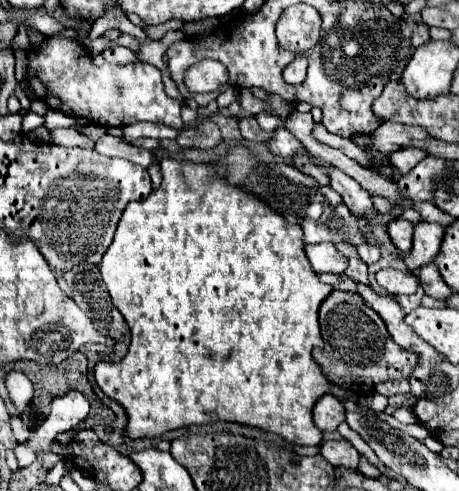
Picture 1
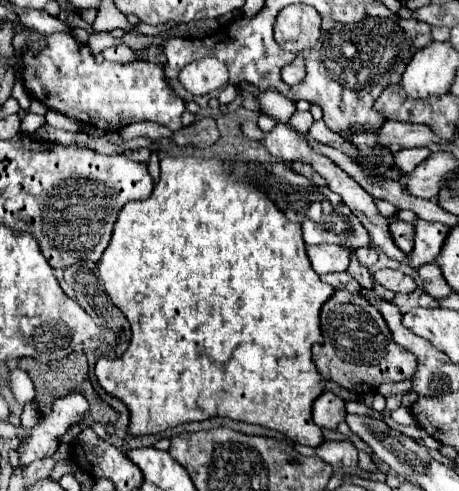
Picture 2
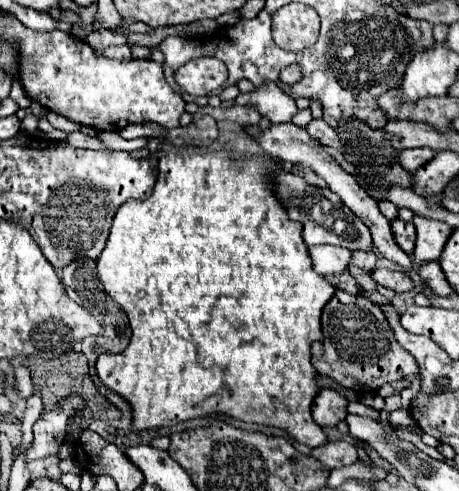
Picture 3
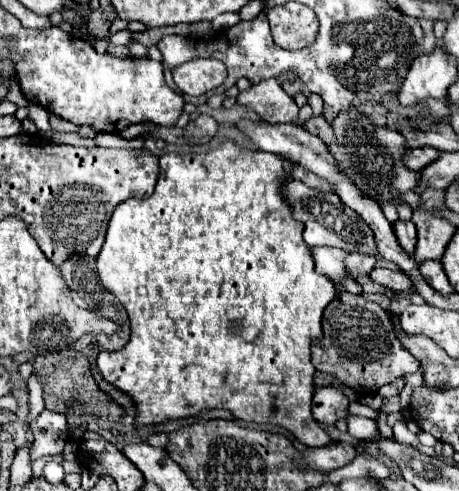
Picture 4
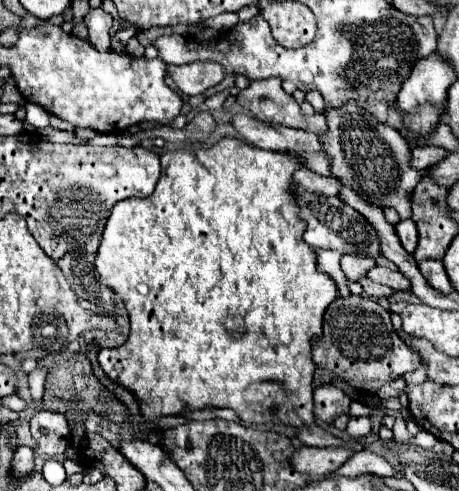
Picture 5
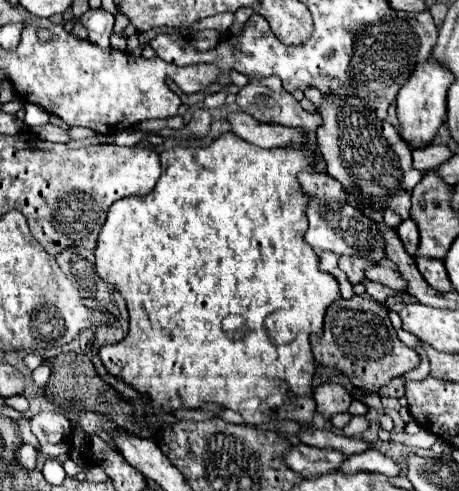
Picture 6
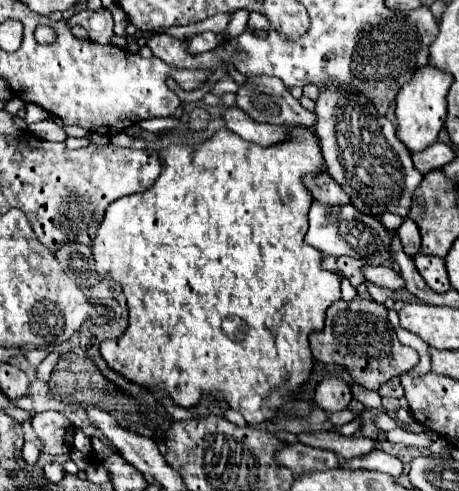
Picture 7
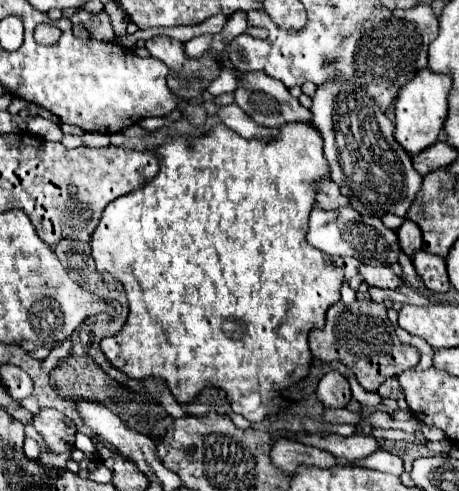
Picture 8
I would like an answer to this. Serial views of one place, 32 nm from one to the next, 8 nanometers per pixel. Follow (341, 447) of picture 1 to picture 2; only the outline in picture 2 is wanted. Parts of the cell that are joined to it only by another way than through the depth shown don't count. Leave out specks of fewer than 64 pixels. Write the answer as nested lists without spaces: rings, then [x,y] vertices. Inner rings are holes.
[[[342,440],[342,442],[324,442],[316,448],[316,456],[330,464],[334,470],[342,466],[356,466],[358,464],[358,450],[354,448],[352,442]]]

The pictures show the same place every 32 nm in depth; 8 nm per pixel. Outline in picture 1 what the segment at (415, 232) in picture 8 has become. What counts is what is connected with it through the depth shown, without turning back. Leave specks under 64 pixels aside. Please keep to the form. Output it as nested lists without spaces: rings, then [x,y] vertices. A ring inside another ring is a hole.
[[[394,218],[394,220],[388,222],[388,234],[390,234],[394,246],[402,254],[410,252],[410,248],[412,248],[412,232],[414,232],[414,224],[412,222],[406,222],[402,218]]]

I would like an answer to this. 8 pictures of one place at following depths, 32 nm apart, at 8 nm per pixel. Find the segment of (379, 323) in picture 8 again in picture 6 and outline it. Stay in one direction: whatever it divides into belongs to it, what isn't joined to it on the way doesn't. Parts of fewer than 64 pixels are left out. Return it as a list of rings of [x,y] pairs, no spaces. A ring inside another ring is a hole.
[[[354,296],[352,300],[338,300],[328,306],[324,332],[312,334],[312,354],[316,362],[324,366],[336,366],[340,372],[348,374],[352,384],[370,392],[376,392],[380,386],[388,384],[392,378],[402,376],[420,364],[420,356],[416,350],[404,346],[390,320],[384,316],[388,312],[386,306],[372,298]]]

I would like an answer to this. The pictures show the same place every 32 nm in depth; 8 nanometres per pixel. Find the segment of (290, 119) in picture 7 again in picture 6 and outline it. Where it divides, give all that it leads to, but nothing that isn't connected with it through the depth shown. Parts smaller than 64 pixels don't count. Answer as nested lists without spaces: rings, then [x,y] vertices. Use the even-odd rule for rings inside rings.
[[[276,76],[250,78],[250,82],[244,88],[240,88],[240,92],[238,92],[238,104],[240,104],[240,110],[244,110],[252,118],[256,118],[258,122],[292,126],[292,128],[304,128],[306,132],[314,132],[320,126],[320,114],[306,112],[300,106],[300,102],[290,92],[284,90],[284,86],[280,84],[280,78],[276,78]]]

